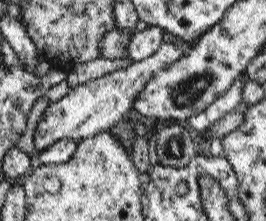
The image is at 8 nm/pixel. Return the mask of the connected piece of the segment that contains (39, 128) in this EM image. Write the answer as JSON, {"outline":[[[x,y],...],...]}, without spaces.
{"outline":[[[176,40],[173,43],[161,43],[155,54],[146,59],[79,85],[60,100],[51,103],[44,110],[35,128],[34,145],[36,150],[45,150],[61,139],[73,139],[73,141],[79,142],[83,139],[93,138],[99,133],[110,131],[120,120],[133,115],[135,100],[141,96],[149,79],[160,70],[173,64],[175,60],[179,60],[190,49],[192,43],[185,43],[185,41],[181,43],[181,40]]]}

